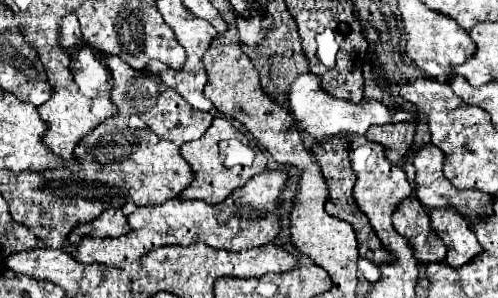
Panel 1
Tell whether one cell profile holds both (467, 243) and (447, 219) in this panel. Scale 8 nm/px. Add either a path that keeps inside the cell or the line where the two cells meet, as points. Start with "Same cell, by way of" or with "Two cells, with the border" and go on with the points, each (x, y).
Same cell, by way of (458, 227)

